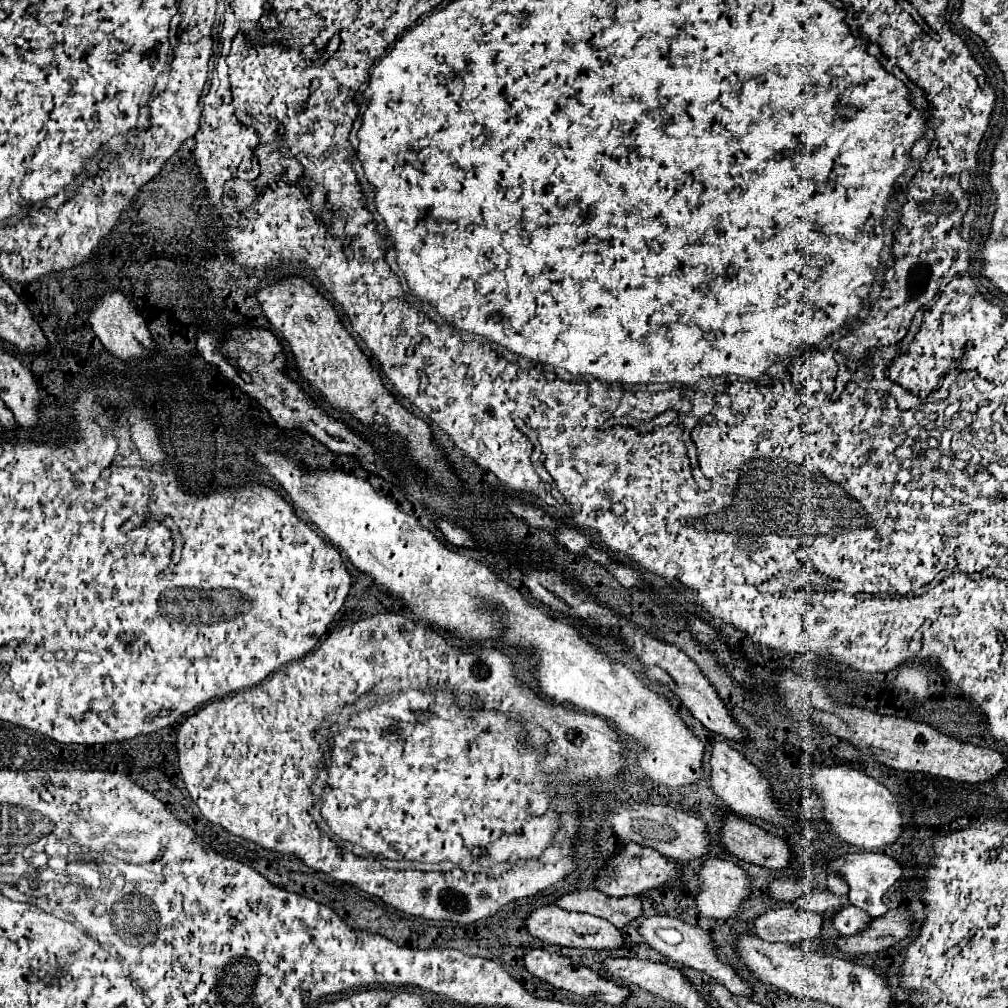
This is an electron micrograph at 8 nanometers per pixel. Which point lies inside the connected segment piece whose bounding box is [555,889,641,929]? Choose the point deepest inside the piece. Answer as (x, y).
(618, 910)

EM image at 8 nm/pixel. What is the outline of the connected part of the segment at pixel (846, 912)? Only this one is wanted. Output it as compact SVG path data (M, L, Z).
M853 905L841 907L839 911L835 911L831 915L831 923L833 927L841 933L841 935L853 935L855 931L861 931L861 927L865 927L865 923L869 923L869 915Z

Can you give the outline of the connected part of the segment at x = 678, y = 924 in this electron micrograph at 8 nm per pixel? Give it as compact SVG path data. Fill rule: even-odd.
M653 915L653 917L647 917L647 919L639 925L637 931L639 931L639 935L645 939L645 943L651 945L651 947L653 947L655 951L659 951L661 955L667 955L669 959L673 959L673 961L677 961L677 963L681 963L681 965L689 965L689 967L695 967L695 969L705 971L711 979L723 983L723 985L725 985L731 993L735 993L735 995L751 995L751 989L747 987L747 983L745 983L729 965L723 965L723 963L717 959L717 953L715 953L715 949L713 949L713 945L711 945L709 935L703 933L701 929L691 927L691 925L687 925L687 923L679 921L679 919L671 919L671 917L665 917L665 915ZM659 927L663 927L663 929L669 929L669 927L671 927L671 929L677 929L677 931L681 933L681 943L669 945L669 943L665 943L663 939L659 939L659 937L655 935L655 931L657 931Z

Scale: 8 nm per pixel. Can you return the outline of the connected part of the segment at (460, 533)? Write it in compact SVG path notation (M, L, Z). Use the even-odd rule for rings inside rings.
M439 521L439 529L445 535L449 543L455 543L457 547L475 547L475 541L463 527L455 527L455 523L449 521Z

